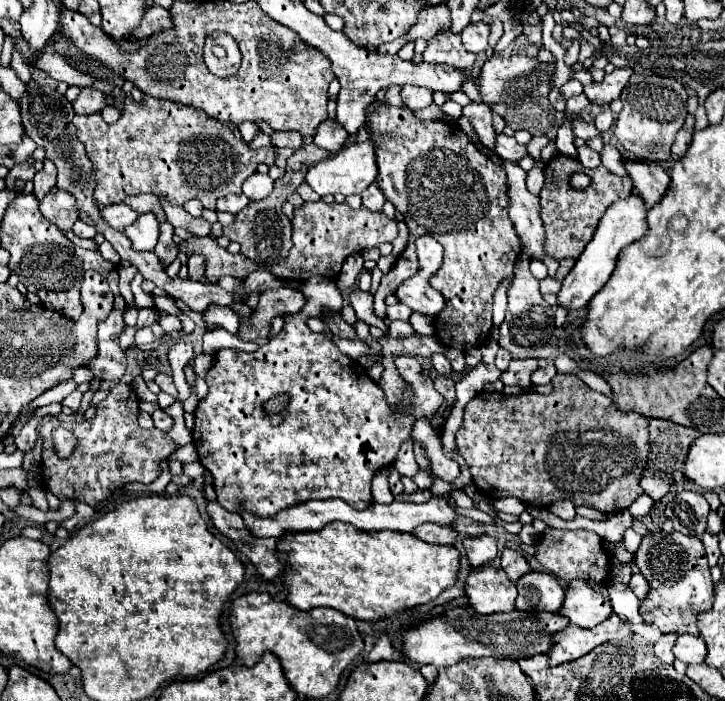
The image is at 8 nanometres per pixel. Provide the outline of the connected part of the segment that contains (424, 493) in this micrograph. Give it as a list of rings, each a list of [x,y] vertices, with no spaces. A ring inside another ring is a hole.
[[[426,489],[426,490],[417,490],[415,493],[410,495],[402,493],[396,496],[395,500],[400,502],[411,502],[411,503],[421,504],[430,500],[432,496],[433,494],[430,492],[430,490]]]

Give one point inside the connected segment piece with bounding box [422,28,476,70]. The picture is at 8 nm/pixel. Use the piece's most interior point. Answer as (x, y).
(445, 48)

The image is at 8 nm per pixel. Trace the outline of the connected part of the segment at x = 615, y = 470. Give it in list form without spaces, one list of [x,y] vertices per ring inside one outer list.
[[[556,374],[552,378],[552,386],[554,386],[554,392],[544,396],[544,394],[538,394],[538,392],[524,392],[520,396],[506,396],[506,394],[498,394],[498,392],[480,392],[478,396],[474,396],[468,404],[466,404],[466,410],[464,410],[464,422],[460,426],[460,430],[456,432],[456,444],[466,460],[466,464],[470,466],[470,474],[472,474],[472,482],[476,484],[476,488],[490,496],[490,498],[504,498],[504,496],[514,496],[518,498],[520,502],[524,502],[526,506],[538,506],[538,508],[546,508],[546,506],[552,506],[554,502],[558,500],[570,500],[574,502],[576,506],[588,506],[588,508],[594,508],[598,512],[604,512],[604,514],[614,514],[614,512],[620,512],[624,508],[628,508],[644,490],[638,486],[640,482],[640,472],[644,468],[644,454],[648,452],[648,420],[636,412],[622,412],[614,406],[608,406],[608,408],[602,408],[602,406],[596,406],[598,402],[612,402],[606,394],[602,392],[596,392],[592,388],[588,388],[578,376],[574,374]]]

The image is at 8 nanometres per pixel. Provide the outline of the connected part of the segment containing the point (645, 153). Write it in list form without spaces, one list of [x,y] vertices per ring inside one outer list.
[[[632,74],[628,86],[622,90],[622,112],[618,114],[614,134],[618,142],[624,146],[630,156],[644,160],[644,162],[656,162],[656,160],[668,160],[670,158],[670,146],[674,144],[674,138],[678,130],[684,126],[686,118],[686,88],[676,78],[666,76],[642,76]]]

